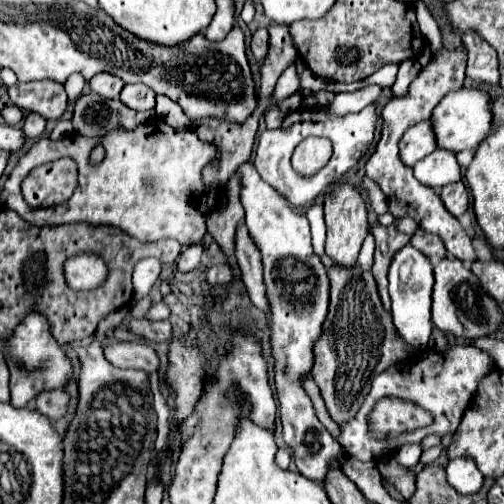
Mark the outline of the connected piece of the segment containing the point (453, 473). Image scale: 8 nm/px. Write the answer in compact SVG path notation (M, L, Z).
M453 458L447 464L447 480L461 494L473 494L483 484L483 474L471 458Z

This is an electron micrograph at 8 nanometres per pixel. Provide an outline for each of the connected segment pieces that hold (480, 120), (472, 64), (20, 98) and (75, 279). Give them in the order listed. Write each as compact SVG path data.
M461 88L457 92L447 94L433 110L431 116L433 134L439 148L461 152L461 150L475 150L483 138L487 138L491 128L491 102L489 96L477 88Z
M473 30L463 34L463 44L467 46L469 60L465 74L481 84L497 84L499 82L499 70L497 70L497 54L495 50L479 38Z
M55 80L17 82L8 88L8 95L20 109L41 114L45 120L57 120L67 108L67 94Z
M77 252L65 260L65 282L71 290L89 292L103 286L109 276L107 262L97 252Z

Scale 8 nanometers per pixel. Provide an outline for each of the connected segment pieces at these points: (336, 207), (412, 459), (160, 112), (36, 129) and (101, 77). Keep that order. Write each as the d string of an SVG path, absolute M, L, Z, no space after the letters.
M335 184L333 190L325 196L323 212L325 212L325 224L327 224L325 252L339 266L353 266L357 262L357 254L359 254L359 248L363 244L363 238L369 232L369 226L367 226L367 202L365 202L361 190L351 186L351 184Z
M407 444L407 446L401 446L399 450L395 450L397 462L407 466L407 468L415 466L421 460L421 454L423 454L423 446L421 444Z
M157 94L157 106L155 106L155 114L159 118L163 118L167 124L175 126L175 130L181 130L181 128L189 128L191 122L187 120L187 116L183 114L181 106L177 102L173 102L171 98L165 98L161 94Z
M29 114L25 118L25 124L23 124L23 132L25 132L25 138L35 138L39 136L41 132L45 130L45 120L37 114Z
M99 72L89 80L89 86L95 94L99 94L103 98L117 98L123 88L123 80L109 72Z

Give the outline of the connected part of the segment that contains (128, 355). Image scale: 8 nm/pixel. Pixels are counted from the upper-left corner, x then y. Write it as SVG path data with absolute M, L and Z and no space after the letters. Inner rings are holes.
M121 342L105 346L105 358L117 368L135 368L145 370L147 374L159 370L159 358L155 350L147 344L133 344L133 342Z

